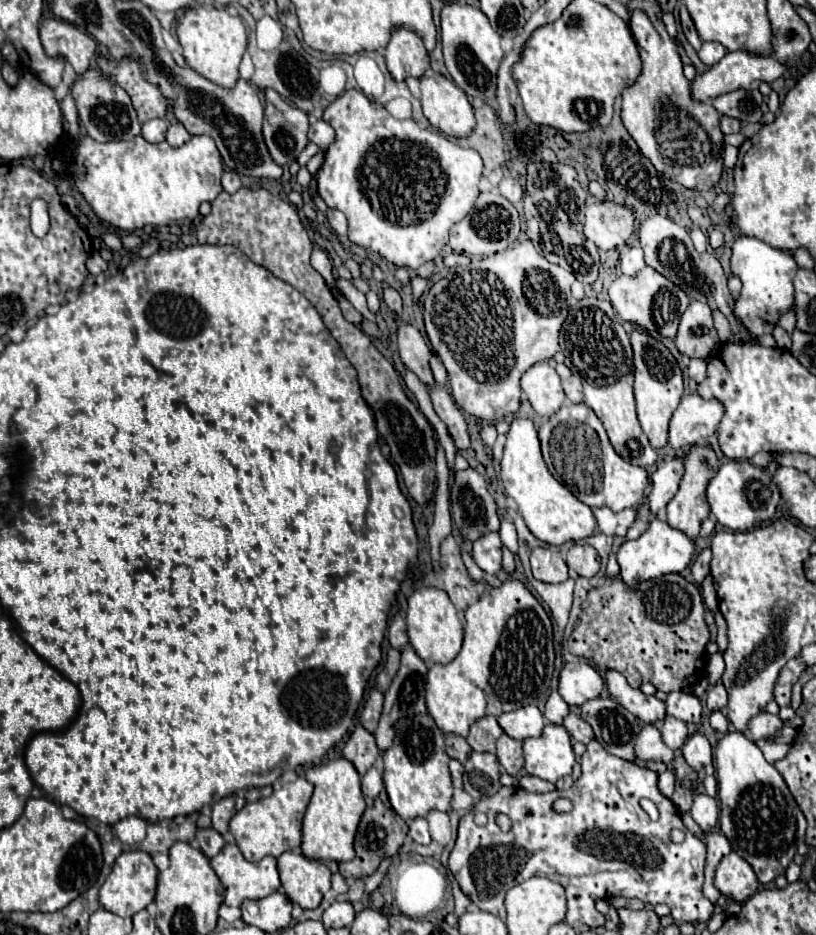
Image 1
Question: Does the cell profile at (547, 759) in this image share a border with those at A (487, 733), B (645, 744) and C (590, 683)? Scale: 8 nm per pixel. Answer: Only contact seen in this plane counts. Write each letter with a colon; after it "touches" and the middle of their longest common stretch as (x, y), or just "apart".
A: apart
B: apart
C: apart

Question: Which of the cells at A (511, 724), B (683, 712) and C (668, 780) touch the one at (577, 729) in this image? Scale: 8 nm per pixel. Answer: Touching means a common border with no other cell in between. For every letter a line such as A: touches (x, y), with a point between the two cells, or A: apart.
A: apart
B: apart
C: apart

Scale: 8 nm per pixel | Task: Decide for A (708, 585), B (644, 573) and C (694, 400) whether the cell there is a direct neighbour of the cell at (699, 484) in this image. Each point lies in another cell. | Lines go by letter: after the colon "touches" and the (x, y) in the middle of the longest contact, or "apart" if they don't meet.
A: apart
B: touches (679, 530)
C: touches (692, 445)

